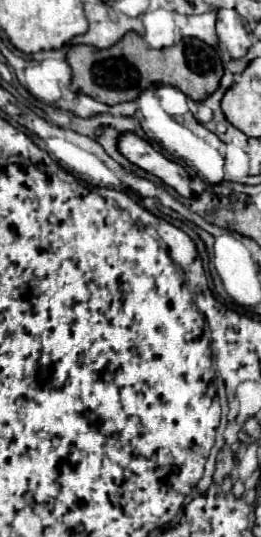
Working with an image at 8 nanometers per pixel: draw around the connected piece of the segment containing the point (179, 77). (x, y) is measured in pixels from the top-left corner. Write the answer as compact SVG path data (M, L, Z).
M129 31L121 41L117 41L109 49L95 49L91 45L71 45L67 51L67 63L73 69L71 91L89 95L107 105L133 101L141 91L157 83L173 85L193 101L203 101L219 87L219 79L223 77L221 59L217 59L215 51L209 49L209 67L201 69L201 73L195 73L189 69L185 61L185 49L181 43L169 49L155 51L135 31Z

